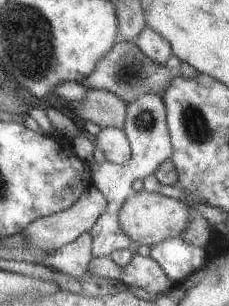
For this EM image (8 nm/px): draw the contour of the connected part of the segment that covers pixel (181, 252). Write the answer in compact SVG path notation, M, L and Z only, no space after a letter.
M181 237L166 239L155 244L150 256L174 284L180 284L198 269L206 266L204 247L184 242Z

